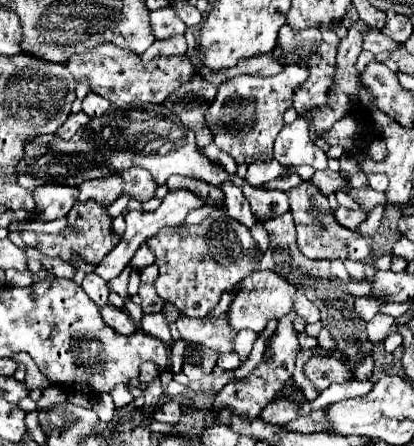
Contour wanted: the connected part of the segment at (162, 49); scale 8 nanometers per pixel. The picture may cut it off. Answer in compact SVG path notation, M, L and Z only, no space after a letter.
M183 34L172 35L165 40L156 40L141 57L145 61L161 55L183 55L187 52L187 42Z

